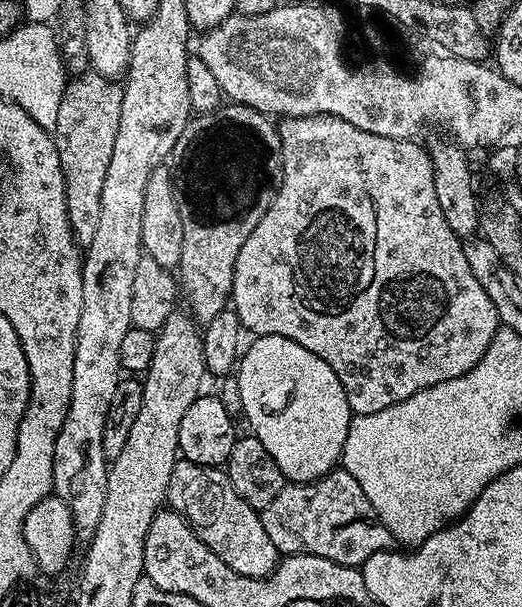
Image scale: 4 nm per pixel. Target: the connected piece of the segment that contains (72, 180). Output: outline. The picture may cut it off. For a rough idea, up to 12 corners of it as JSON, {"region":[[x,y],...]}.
{"region":[[67,81],[52,137],[82,248],[100,225],[122,86]]}

